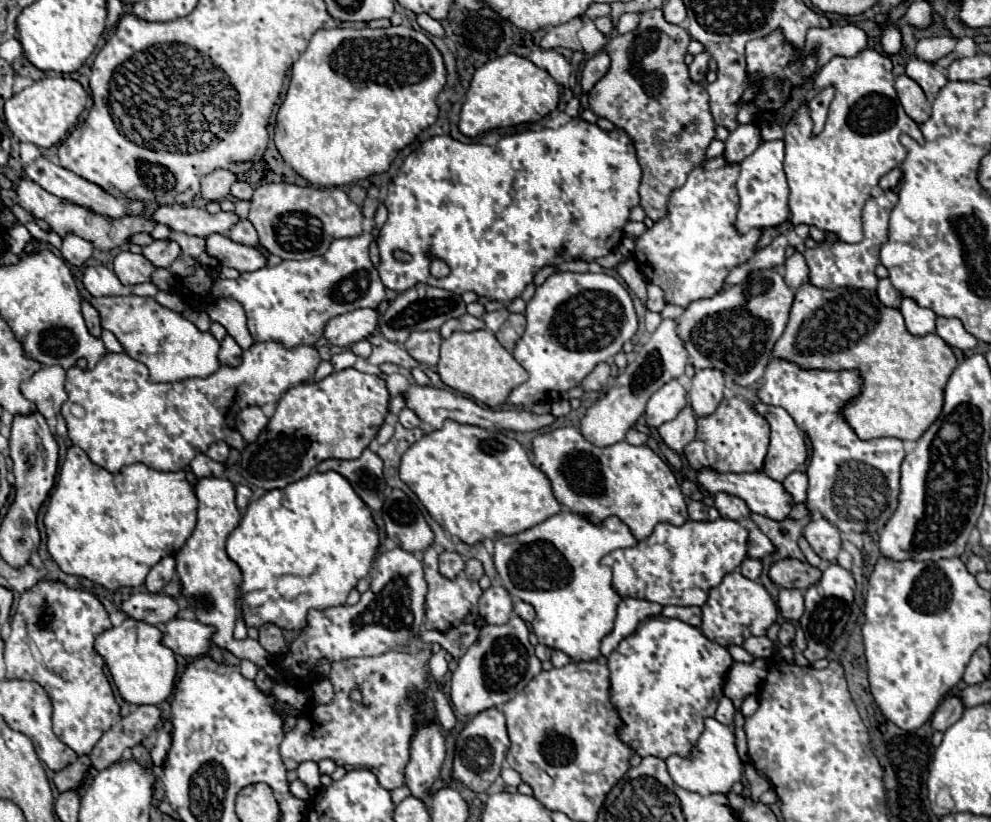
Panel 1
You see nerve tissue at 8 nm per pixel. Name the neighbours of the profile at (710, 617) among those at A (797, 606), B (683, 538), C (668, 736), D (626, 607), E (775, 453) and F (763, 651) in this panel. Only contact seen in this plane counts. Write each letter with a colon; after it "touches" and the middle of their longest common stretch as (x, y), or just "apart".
A: touches (777, 606)
B: touches (717, 585)
C: touches (710, 639)
D: apart
E: apart
F: touches (752, 635)

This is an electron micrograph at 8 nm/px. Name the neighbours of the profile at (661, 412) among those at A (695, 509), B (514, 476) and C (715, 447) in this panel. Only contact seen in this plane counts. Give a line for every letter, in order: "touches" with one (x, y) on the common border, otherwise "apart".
A: apart
B: apart
C: apart

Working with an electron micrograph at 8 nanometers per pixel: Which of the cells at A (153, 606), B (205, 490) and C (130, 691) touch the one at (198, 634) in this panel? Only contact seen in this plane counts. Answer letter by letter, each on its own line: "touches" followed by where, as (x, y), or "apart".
A: touches (169, 621)
B: touches (210, 625)
C: touches (166, 645)

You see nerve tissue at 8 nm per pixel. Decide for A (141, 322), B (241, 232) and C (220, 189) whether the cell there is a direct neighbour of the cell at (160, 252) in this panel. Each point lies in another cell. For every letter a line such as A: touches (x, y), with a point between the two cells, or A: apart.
A: apart
B: apart
C: apart

